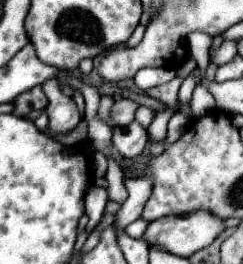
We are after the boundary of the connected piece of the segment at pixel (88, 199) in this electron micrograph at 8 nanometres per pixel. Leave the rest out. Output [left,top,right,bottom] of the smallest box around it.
[85,187,108,235]

